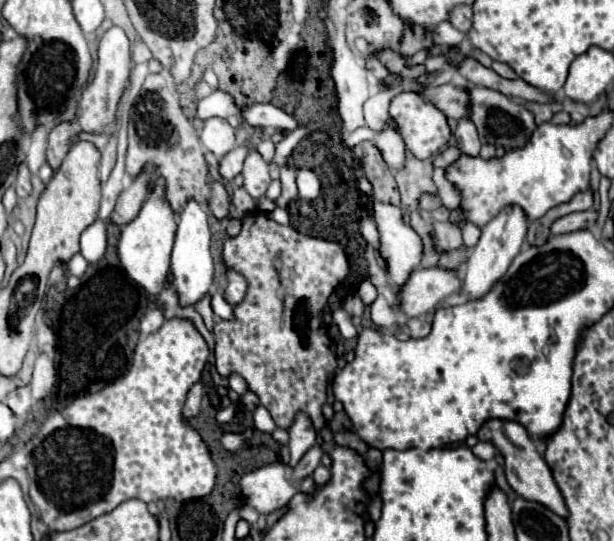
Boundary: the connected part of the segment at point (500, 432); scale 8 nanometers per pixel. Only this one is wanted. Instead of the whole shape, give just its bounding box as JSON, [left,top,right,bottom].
[477,419,567,517]

